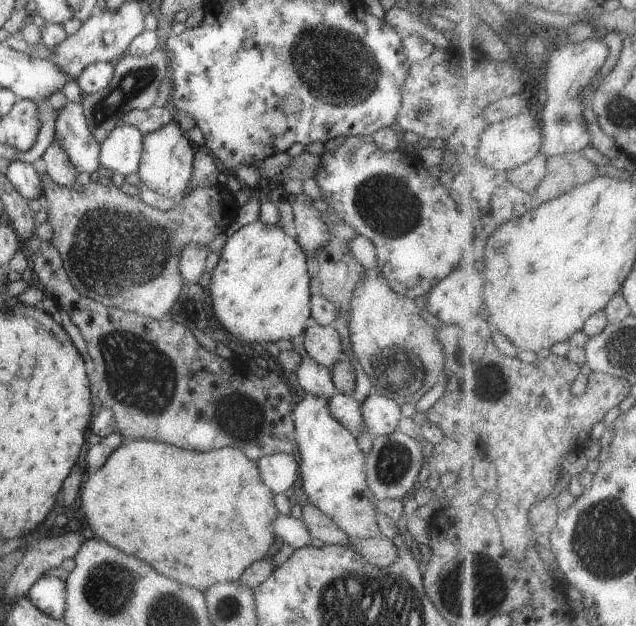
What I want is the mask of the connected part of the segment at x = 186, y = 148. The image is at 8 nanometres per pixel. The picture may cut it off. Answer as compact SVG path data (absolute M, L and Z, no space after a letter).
M174 121L160 126L156 131L144 134L144 147L141 153L137 175L146 188L164 195L180 199L192 177L193 161L197 147L192 147L185 132Z

